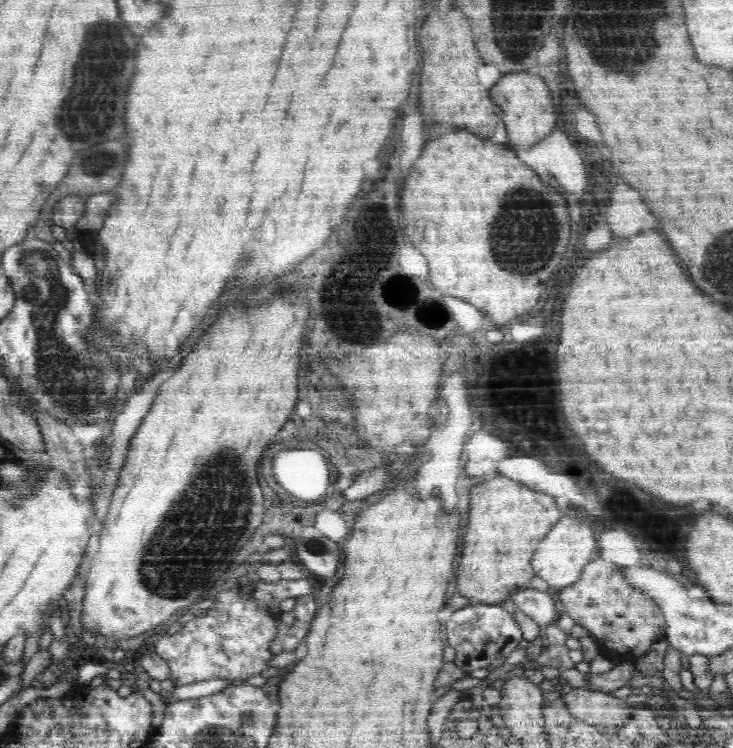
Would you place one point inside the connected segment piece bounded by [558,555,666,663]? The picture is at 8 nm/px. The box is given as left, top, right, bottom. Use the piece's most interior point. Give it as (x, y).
(622, 620)

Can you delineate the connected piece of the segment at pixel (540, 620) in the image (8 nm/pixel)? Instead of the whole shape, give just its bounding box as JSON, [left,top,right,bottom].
[511,589,560,628]

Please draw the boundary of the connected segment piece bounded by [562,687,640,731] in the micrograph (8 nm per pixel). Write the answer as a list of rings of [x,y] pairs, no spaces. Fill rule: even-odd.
[[[573,687],[567,694],[562,697],[569,707],[570,712],[577,717],[578,720],[585,721],[586,724],[597,725],[601,730],[615,731],[621,727],[629,717],[632,709],[636,710],[640,705],[628,704],[624,699],[615,697],[612,694],[600,691],[592,691],[580,687]]]

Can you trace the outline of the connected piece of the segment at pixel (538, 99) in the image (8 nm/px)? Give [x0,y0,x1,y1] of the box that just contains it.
[490,71,558,150]

